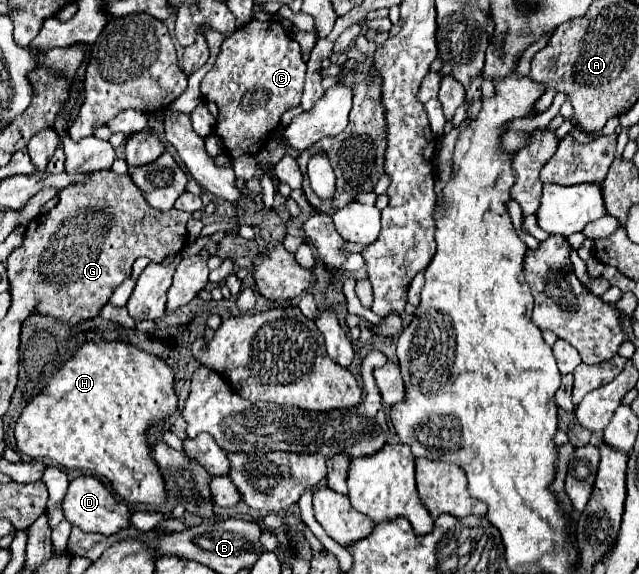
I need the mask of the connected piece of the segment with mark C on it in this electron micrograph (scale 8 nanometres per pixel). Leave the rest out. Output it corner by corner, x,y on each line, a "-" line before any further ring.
253,20
237,28
223,42
215,66
201,80
201,92
205,100
213,100
219,108
215,132
229,154
259,152
269,132
277,128
281,114
299,106
305,70
307,66
301,60
299,44
289,38
289,32
277,20

